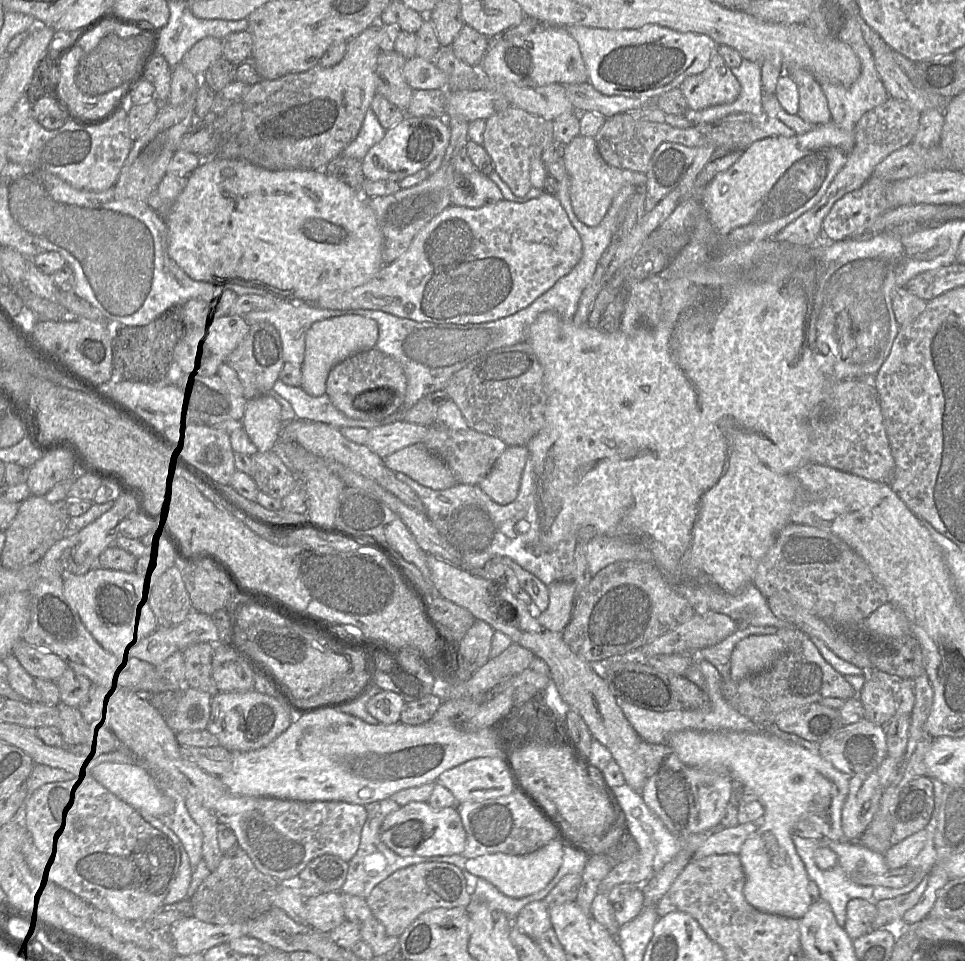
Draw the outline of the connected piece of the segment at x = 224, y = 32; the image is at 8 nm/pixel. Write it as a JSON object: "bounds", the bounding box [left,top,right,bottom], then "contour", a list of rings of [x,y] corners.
{"bounds":[153,1,248,68],"contour":[[[168,1],[170,16],[168,22],[158,28],[154,34],[153,55],[161,55],[165,58],[171,68],[181,63],[184,54],[199,40],[205,37],[216,37],[224,39],[227,35],[235,32],[248,30],[248,19],[223,20],[223,19],[201,19],[194,16],[189,7],[190,2]]]}

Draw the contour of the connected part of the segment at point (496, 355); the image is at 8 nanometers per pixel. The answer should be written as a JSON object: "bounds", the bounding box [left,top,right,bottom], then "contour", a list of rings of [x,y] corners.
{"bounds":[445,342,547,446],"contour":[[[526,342],[496,349],[455,372],[445,389],[469,428],[502,440],[507,446],[526,445],[545,426],[547,394],[544,371],[533,349]]]}

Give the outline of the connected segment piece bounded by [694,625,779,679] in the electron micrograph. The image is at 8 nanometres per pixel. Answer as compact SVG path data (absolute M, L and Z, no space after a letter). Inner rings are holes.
M748 625L738 627L730 636L719 643L704 647L702 650L694 651L699 659L705 659L711 662L722 675L723 679L731 678L731 654L735 646L742 639L750 635L770 635L775 634L779 628L773 626L755 626Z

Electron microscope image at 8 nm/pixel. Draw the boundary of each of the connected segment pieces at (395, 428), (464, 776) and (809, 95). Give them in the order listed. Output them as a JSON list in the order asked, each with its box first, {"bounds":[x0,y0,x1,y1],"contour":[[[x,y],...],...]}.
[{"bounds":[366,421,429,459],"contour":[[[395,421],[368,430],[366,446],[382,459],[406,447],[422,444],[429,427]]]},{"bounds":[437,757,515,803],"contour":[[[500,757],[469,760],[443,772],[437,781],[454,795],[457,803],[499,798],[515,791],[509,765]]]},{"bounds":[785,66,832,125],"contour":[[[797,66],[785,67],[786,74],[796,83],[799,92],[798,115],[813,125],[832,121],[828,100],[818,79],[807,69]]]}]

